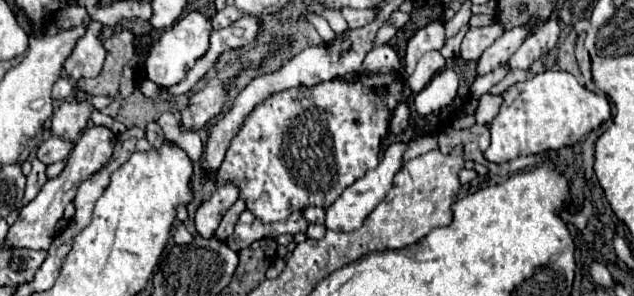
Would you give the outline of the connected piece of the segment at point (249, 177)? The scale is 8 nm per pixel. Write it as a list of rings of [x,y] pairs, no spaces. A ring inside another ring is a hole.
[[[395,73],[389,75],[359,75],[357,81],[333,79],[319,83],[311,89],[289,89],[269,97],[265,103],[257,105],[247,117],[241,131],[233,137],[227,155],[217,173],[217,185],[235,181],[241,189],[241,199],[245,199],[247,209],[255,213],[263,223],[283,221],[295,209],[305,209],[319,205],[327,209],[349,185],[365,175],[365,171],[379,165],[381,139],[387,133],[389,119],[397,107],[403,81]]]

